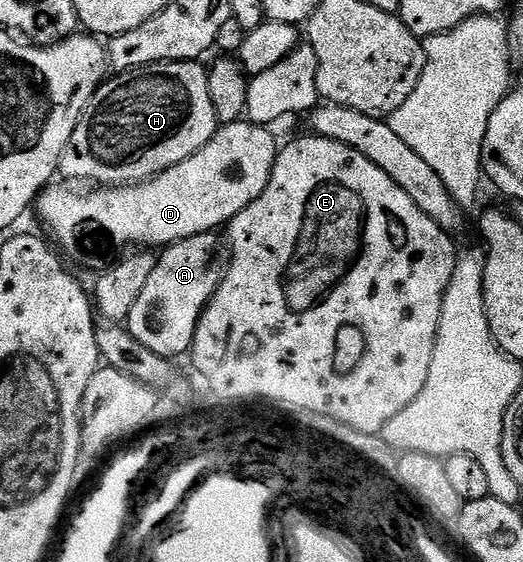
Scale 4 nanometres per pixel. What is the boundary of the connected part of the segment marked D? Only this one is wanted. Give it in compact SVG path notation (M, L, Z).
M249 119L222 125L214 138L200 147L200 151L196 151L196 155L184 159L184 163L176 163L176 167L168 167L168 171L156 175L151 181L141 181L139 185L75 187L70 183L51 183L39 193L36 213L38 209L39 219L50 228L51 235L58 240L57 248L67 258L70 256L95 271L101 270L131 247L165 247L192 235L213 233L229 226L230 221L240 215L240 211L244 211L244 207L264 195L264 187L268 187L268 179L272 175L280 148L279 142L274 142L270 132L267 126L253 125Z

